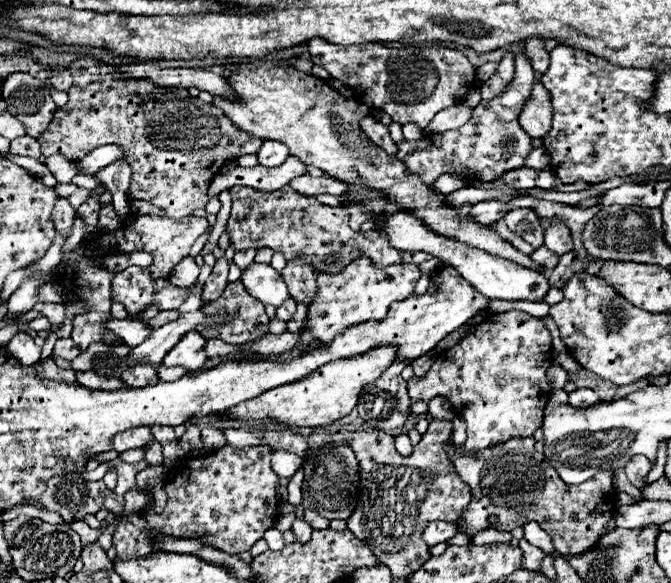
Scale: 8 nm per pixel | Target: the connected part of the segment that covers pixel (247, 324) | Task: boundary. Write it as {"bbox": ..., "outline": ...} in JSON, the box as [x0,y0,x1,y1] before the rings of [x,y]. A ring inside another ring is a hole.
{"bbox":[196,281,268,345],"outline":[[[234,281],[228,283],[226,291],[216,299],[216,301],[208,301],[202,305],[200,309],[202,313],[206,313],[208,317],[220,319],[216,325],[198,325],[196,329],[200,331],[200,335],[204,337],[218,337],[222,341],[234,343],[234,345],[244,345],[244,343],[254,343],[260,337],[264,337],[268,333],[268,315],[264,313],[264,305],[260,305],[260,301],[256,301],[242,285],[242,281]]]}

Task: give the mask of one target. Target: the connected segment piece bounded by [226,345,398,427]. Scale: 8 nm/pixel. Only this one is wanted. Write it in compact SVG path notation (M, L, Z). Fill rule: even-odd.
M382 345L382 347L370 349L362 355L330 361L330 363L322 365L320 369L316 369L314 373L310 373L308 377L302 377L294 383L274 387L256 399L250 399L246 403L240 403L240 405L228 409L226 417L246 419L252 425L264 423L266 417L278 419L280 423L286 423L290 427L328 425L336 419L346 417L356 407L362 387L376 381L392 365L392 361L396 359L396 351L398 351L396 345Z

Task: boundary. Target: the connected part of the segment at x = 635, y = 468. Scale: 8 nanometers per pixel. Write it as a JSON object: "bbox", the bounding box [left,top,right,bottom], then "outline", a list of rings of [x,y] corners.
{"bbox":[624,455,652,489],"outline":[[[636,455],[636,457],[632,457],[632,459],[626,463],[624,469],[626,469],[626,475],[628,475],[630,483],[632,483],[634,487],[642,489],[642,487],[644,487],[644,477],[646,477],[648,471],[652,469],[652,461],[650,461],[648,457],[644,457],[644,455]]]}

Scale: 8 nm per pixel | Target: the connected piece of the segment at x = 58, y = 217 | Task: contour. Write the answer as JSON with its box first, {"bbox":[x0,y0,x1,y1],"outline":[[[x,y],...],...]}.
{"bbox":[52,197,76,235],"outline":[[[58,197],[58,199],[56,199],[54,209],[52,209],[52,221],[54,221],[56,229],[62,231],[64,235],[70,235],[74,213],[76,213],[76,209],[68,203],[66,197]]]}

